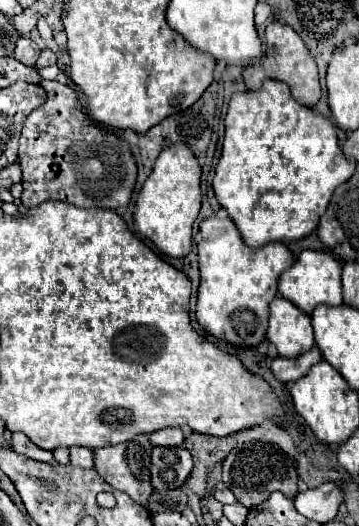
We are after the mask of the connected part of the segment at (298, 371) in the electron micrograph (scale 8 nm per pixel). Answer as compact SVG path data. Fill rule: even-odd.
M313 349L313 351L307 351L305 355L299 355L297 359L281 359L281 357L273 359L271 371L281 383L293 383L299 377L305 377L305 373L319 361L321 361L321 353Z

